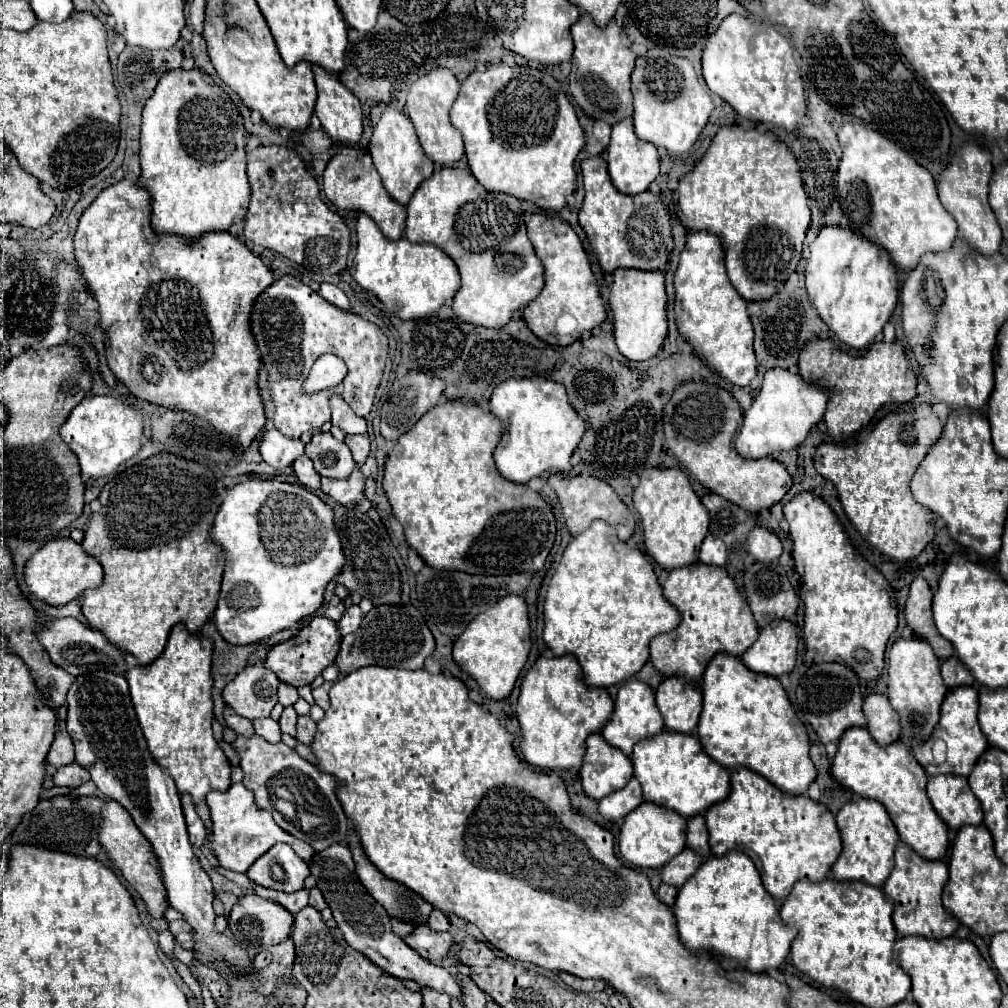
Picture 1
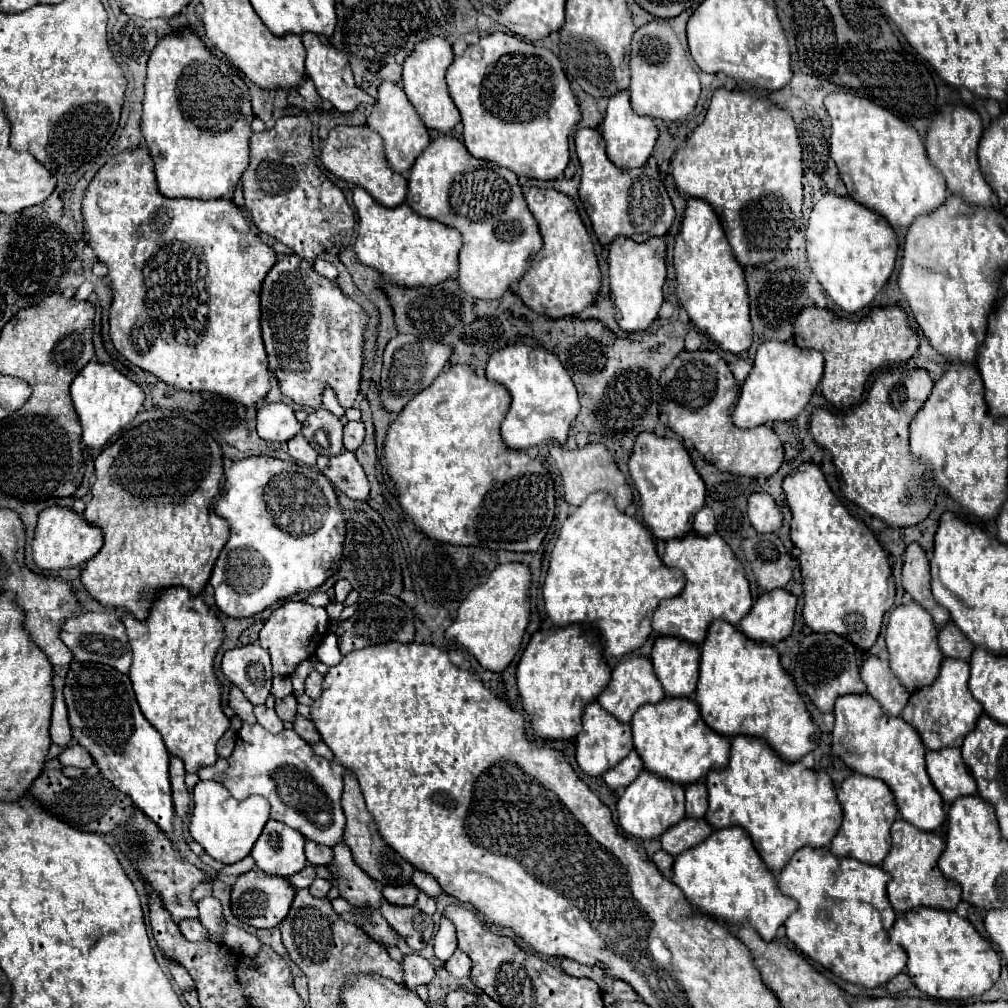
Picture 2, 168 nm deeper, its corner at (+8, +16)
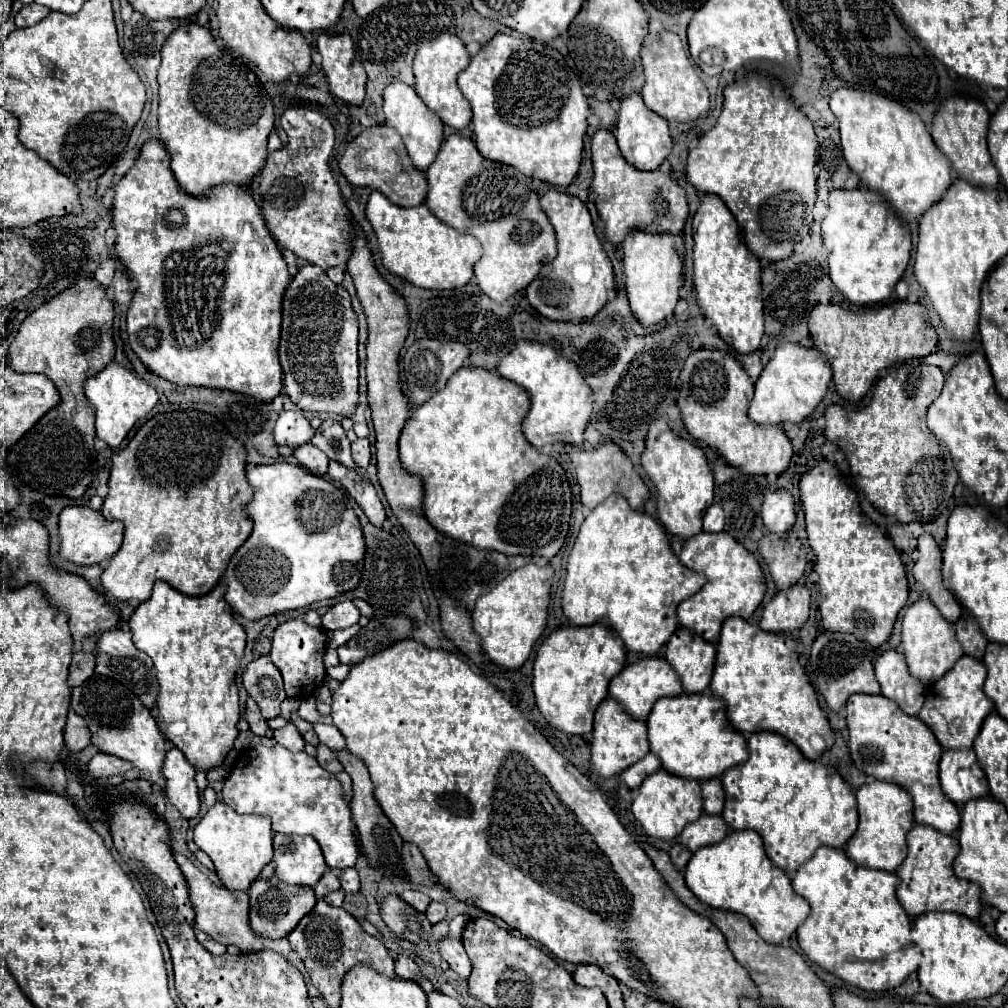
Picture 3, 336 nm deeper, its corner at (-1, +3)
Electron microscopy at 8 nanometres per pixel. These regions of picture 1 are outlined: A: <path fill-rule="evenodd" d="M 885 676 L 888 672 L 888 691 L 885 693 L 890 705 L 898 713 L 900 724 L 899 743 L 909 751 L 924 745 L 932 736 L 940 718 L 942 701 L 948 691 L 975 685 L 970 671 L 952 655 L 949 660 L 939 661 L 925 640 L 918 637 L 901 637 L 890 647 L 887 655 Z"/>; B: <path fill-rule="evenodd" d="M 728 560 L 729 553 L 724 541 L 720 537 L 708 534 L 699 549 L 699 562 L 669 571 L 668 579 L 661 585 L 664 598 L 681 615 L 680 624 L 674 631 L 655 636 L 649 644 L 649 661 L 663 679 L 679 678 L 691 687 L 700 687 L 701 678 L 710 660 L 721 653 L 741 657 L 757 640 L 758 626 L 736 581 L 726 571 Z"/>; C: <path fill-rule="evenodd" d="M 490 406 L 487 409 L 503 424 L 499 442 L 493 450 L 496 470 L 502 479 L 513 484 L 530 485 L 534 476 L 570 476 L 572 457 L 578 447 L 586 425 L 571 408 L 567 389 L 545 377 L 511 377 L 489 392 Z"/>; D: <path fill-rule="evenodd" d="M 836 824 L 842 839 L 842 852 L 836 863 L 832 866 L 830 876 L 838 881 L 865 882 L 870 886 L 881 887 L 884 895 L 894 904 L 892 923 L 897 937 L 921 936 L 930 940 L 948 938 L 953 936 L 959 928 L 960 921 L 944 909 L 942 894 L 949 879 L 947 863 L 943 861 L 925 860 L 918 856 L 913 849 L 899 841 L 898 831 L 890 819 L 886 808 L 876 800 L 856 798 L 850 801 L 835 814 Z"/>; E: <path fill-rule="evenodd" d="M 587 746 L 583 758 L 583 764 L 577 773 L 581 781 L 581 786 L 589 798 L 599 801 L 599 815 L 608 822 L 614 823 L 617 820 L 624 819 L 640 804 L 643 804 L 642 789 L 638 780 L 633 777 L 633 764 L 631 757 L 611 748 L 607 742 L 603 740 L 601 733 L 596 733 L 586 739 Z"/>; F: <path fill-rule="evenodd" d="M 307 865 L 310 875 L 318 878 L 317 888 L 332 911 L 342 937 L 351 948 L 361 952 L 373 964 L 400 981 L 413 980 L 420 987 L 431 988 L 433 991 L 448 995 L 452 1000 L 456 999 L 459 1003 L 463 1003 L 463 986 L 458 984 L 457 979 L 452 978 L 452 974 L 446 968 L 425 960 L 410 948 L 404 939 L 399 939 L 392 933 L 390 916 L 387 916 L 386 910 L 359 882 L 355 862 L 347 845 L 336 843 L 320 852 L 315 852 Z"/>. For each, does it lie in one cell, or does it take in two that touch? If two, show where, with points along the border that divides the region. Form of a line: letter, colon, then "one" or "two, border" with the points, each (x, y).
A: two, border (941, 661), (939, 666), (941, 680), (949, 690)
B: two, border (699, 560), (708, 566), (724, 568)
C: one
D: two, border (899, 841), (894, 849), (892, 869), (881, 887)
E: two, border (633, 777), (623, 787), (605, 795), (599, 801)
F: one

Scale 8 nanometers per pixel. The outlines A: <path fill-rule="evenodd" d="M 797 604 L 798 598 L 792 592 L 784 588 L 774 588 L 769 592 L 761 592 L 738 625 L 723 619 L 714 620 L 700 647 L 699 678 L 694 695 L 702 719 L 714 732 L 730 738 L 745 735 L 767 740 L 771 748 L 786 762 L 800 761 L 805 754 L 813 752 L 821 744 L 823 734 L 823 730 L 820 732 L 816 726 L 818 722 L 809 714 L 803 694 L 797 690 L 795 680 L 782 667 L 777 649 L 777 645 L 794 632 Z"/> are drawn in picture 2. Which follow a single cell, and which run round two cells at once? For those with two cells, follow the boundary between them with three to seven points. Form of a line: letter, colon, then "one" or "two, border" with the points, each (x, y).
A: two, border (737, 625), (748, 638), (755, 642), (776, 645)

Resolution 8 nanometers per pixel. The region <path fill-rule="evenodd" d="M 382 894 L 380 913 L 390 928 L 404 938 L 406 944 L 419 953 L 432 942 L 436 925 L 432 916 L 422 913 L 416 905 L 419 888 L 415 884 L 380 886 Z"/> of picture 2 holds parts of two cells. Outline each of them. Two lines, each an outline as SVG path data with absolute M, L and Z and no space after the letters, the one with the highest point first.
M391 884L380 886L380 891L389 904L395 906L414 906L418 899L419 888L415 884L393 886Z
M382 897L380 913L414 953L424 950L432 942L436 925L432 916L422 913L418 906L395 906Z

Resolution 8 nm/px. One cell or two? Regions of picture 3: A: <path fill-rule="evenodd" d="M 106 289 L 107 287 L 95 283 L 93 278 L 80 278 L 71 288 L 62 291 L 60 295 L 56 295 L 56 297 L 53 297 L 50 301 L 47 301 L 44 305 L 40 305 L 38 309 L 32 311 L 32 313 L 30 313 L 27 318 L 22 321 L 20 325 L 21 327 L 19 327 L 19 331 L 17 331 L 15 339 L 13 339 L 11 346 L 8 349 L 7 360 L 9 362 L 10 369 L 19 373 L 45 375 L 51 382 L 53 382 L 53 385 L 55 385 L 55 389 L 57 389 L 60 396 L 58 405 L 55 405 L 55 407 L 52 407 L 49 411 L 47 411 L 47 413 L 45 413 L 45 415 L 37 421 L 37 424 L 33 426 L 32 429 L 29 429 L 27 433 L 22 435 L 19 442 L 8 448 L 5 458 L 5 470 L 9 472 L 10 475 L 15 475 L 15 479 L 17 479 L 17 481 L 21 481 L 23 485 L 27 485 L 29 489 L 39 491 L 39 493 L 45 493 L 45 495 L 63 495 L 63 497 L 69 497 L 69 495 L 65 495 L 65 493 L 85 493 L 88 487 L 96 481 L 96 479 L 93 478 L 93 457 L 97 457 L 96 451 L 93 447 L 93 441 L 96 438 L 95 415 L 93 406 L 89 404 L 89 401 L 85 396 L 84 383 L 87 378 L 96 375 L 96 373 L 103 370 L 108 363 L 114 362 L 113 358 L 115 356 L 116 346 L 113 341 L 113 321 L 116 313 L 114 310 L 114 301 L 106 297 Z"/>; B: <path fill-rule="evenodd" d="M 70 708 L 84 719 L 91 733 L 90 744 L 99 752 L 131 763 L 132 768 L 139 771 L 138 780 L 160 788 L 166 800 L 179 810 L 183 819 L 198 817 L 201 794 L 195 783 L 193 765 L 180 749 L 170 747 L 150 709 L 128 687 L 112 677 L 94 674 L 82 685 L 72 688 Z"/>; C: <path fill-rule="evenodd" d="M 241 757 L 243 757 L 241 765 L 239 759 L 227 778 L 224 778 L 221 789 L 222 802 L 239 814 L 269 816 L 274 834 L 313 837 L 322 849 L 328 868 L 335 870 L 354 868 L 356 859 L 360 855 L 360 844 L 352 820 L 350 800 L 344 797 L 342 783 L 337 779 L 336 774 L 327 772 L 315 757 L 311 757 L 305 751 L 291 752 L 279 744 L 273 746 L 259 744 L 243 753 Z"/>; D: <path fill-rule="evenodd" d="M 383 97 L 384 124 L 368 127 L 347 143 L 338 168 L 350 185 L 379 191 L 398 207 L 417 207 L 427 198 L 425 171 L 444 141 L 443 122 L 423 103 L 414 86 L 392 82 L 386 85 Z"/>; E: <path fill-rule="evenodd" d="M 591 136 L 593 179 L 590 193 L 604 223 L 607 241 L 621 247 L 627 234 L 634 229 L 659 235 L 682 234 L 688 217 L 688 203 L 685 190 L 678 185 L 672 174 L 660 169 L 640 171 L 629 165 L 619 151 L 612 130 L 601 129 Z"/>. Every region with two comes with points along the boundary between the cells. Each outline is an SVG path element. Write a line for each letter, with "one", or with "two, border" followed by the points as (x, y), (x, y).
A: one
B: two, border (169, 746), (162, 765), (162, 775), (165, 778), (165, 792)
C: one
D: two, border (383, 124), (390, 126), (398, 134), (410, 158), (410, 162), (418, 170), (424, 172)
E: one

